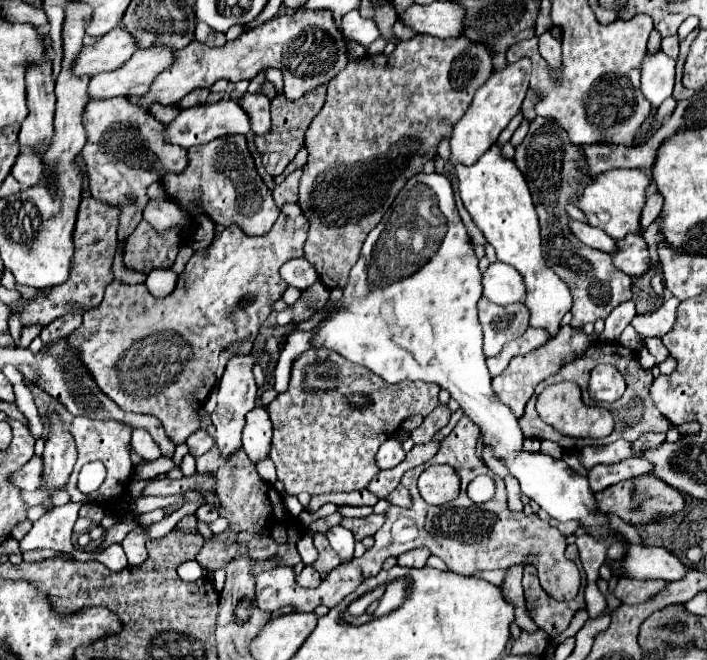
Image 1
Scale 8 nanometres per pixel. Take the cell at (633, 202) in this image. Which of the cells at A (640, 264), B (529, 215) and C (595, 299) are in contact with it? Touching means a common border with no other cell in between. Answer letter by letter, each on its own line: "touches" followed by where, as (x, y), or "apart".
A: touches (626, 234)
B: apart
C: touches (581, 189)

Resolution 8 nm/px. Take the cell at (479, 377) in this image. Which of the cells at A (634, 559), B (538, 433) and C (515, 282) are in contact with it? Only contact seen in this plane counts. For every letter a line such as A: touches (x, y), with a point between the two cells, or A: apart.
A: touches (626, 554)
B: touches (521, 427)
C: touches (481, 285)

